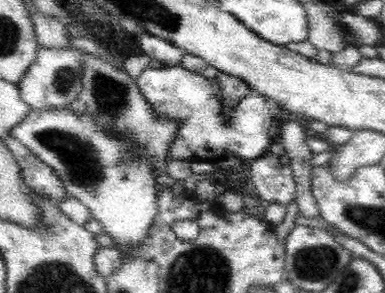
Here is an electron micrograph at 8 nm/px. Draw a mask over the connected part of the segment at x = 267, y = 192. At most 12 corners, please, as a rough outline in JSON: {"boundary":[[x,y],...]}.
{"boundary":[[268,151],[248,163],[256,194],[287,207],[296,182],[289,157]]}

